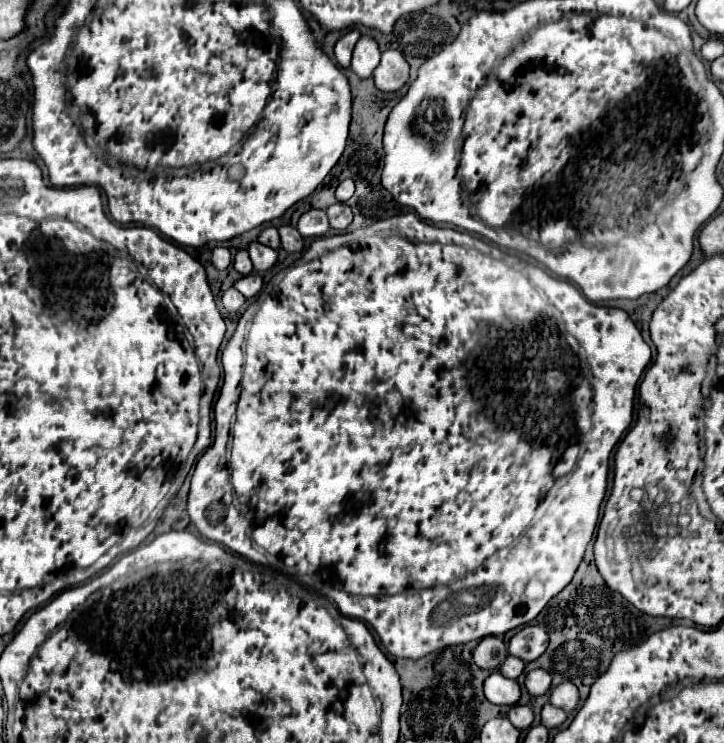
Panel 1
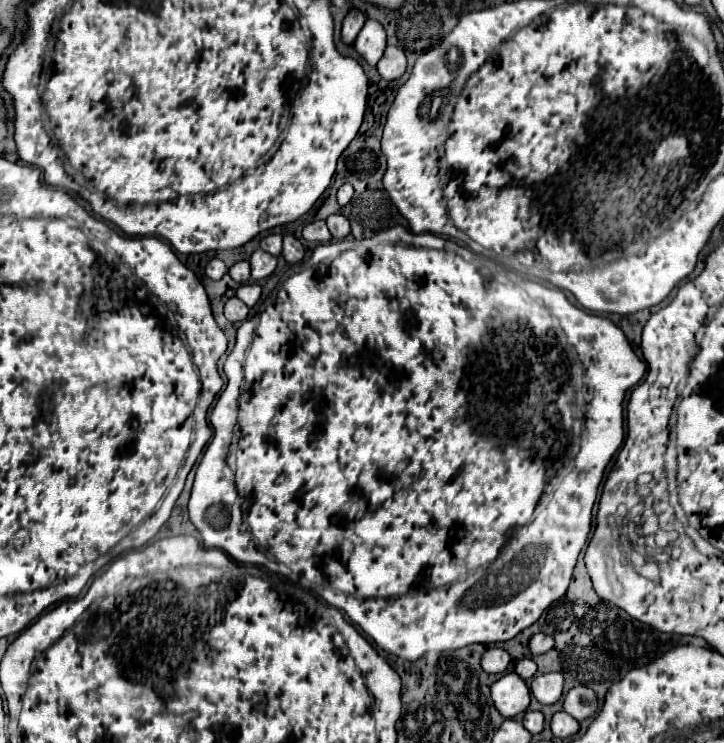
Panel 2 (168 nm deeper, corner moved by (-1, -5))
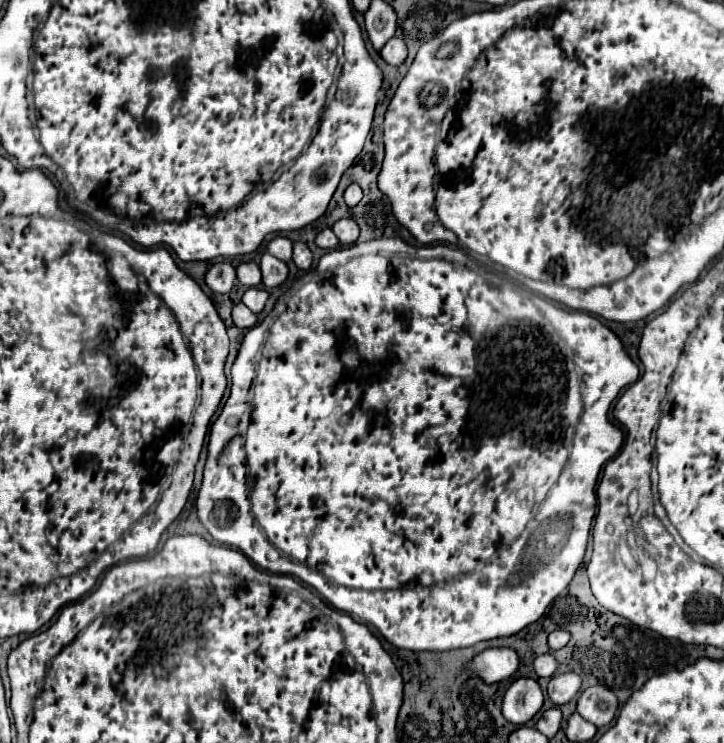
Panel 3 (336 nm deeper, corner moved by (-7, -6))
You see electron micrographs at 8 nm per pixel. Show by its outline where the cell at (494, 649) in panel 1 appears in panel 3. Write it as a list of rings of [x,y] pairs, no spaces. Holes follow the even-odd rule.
[[[494,647],[494,649],[484,651],[482,655],[476,655],[470,661],[470,669],[478,671],[478,675],[486,679],[486,683],[498,683],[516,673],[518,655],[512,649]]]

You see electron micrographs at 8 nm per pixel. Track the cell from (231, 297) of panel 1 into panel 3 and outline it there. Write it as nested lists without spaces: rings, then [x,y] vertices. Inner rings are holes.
[[[236,303],[232,309],[232,321],[236,327],[248,329],[248,327],[254,327],[258,323],[258,317],[244,303]]]

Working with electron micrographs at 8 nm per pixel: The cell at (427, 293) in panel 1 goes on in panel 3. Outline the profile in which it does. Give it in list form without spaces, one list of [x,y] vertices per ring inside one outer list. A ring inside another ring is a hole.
[[[400,237],[354,243],[348,249],[334,249],[332,253],[326,253],[308,279],[310,297],[304,295],[300,287],[292,297],[280,299],[272,313],[268,313],[264,321],[248,329],[244,335],[242,347],[232,365],[230,397],[224,405],[240,407],[244,417],[248,405],[250,419],[244,441],[238,443],[238,437],[232,435],[232,413],[224,413],[224,409],[212,423],[210,431],[204,481],[198,491],[196,507],[200,523],[208,529],[214,541],[236,547],[260,569],[290,575],[312,585],[330,605],[358,617],[362,623],[374,625],[378,633],[398,649],[450,651],[472,647],[480,641],[516,635],[524,627],[536,623],[544,615],[546,607],[570,585],[584,559],[592,519],[596,515],[598,475],[624,445],[624,433],[608,419],[608,411],[618,393],[640,377],[640,369],[630,359],[614,331],[588,313],[570,311],[532,291],[520,281],[524,275],[514,269],[494,263],[490,271],[468,261],[462,249],[443,243],[408,245]],[[412,255],[432,255],[432,259],[418,259]],[[502,363],[506,363],[506,367],[502,367]],[[522,367],[526,367],[524,371],[528,379],[522,379]],[[580,369],[584,374],[579,373]],[[502,371],[506,371],[506,375],[502,375]],[[580,375],[584,375],[584,383]],[[510,379],[514,379],[514,383],[510,383]],[[502,395],[506,395],[506,399],[502,399]],[[576,425],[578,441],[574,445]],[[236,443],[240,445],[238,451],[234,451]],[[466,505],[470,505],[470,509]],[[500,549],[506,549],[506,553],[498,553]]]

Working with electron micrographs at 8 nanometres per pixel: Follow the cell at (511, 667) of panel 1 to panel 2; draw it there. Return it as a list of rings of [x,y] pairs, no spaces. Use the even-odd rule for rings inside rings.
[[[530,658],[520,660],[520,662],[516,664],[516,674],[518,674],[518,676],[522,676],[524,680],[532,678],[532,676],[536,674],[536,662],[534,662],[534,660],[530,660]]]

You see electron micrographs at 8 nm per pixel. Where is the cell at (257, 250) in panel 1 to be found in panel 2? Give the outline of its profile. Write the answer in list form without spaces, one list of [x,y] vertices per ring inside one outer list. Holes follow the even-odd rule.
[[[258,248],[250,258],[250,266],[252,266],[252,280],[262,280],[276,270],[276,258]]]

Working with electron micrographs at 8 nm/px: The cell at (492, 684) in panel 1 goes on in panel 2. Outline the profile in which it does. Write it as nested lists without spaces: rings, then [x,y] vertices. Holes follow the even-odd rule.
[[[508,672],[500,680],[496,680],[492,684],[490,692],[492,692],[496,710],[504,718],[514,718],[528,710],[530,690],[528,690],[526,682],[516,672]]]

